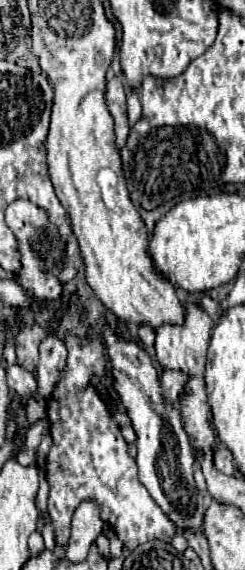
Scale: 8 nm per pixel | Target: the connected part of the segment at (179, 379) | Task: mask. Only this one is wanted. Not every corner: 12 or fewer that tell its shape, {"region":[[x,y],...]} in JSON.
{"region":[[165,370],[161,376],[163,396],[173,402],[185,386],[187,374]]}

